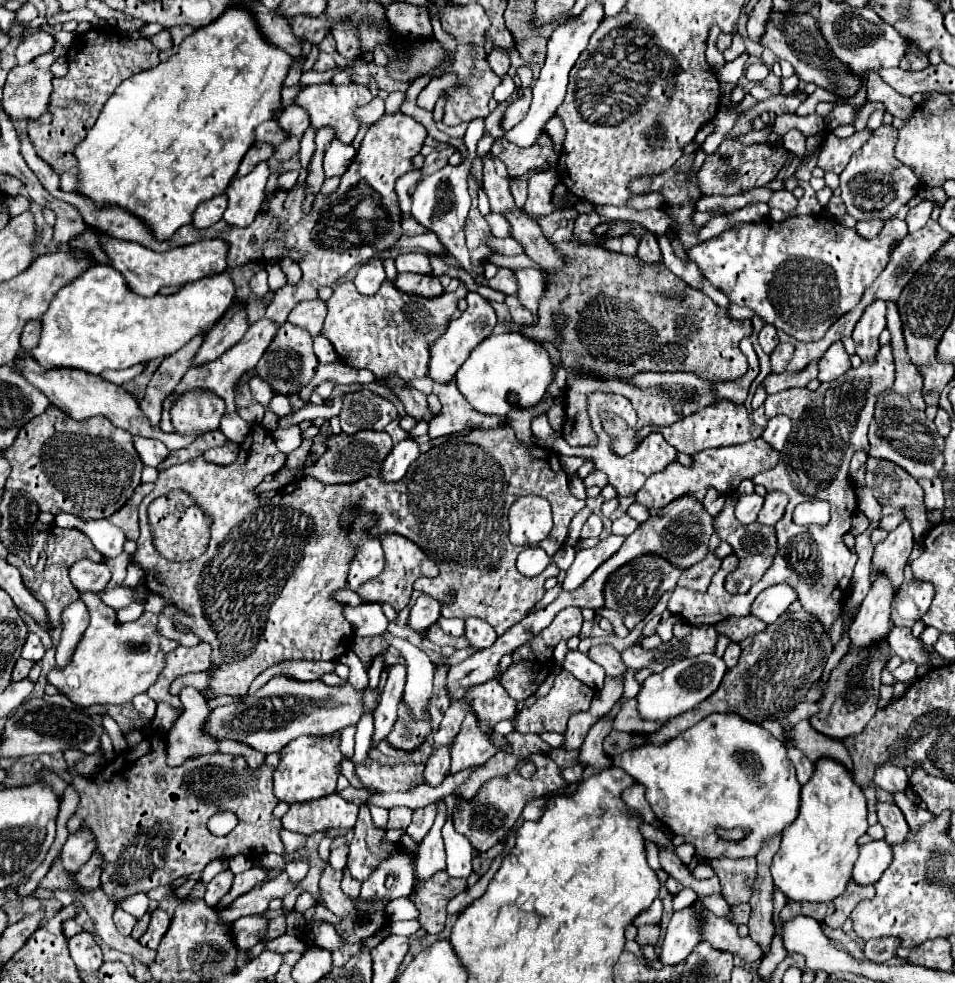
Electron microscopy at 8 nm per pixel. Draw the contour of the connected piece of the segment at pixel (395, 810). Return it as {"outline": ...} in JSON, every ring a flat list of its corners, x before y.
{"outline":[[392,807,390,809,390,819,388,819,388,829,408,829,412,821,412,809,408,807]]}

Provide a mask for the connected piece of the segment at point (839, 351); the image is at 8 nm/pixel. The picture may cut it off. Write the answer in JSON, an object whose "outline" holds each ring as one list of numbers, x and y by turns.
{"outline":[[842,341,830,345,830,349,822,355,818,369,820,369,818,381,834,381,850,369,850,355,846,353]]}

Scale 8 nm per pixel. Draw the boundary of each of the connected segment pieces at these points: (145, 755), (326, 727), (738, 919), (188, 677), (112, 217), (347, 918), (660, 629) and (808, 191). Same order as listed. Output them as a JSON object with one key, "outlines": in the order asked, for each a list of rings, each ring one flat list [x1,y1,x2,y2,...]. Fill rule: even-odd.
{"outlines":[[[162,733,150,735,140,741,136,747,120,753,110,765,106,763,94,775,80,775,76,771,78,761,86,755,78,753,78,749,66,749,64,759,68,763,68,773,72,777,74,787,80,793,80,803,76,813,68,819,68,833,74,835,80,829,90,829,96,841,96,851,102,853,102,891,114,901,122,903,122,899,134,893,146,893,156,889,158,885,168,885,180,877,188,877,194,873,202,873,202,869,214,859,230,859,238,853,246,857,260,857,264,853,286,855,286,847,280,839,282,819,274,817,274,807,278,799,272,789,272,773,274,767,262,763,258,769,250,769,244,757,240,755,224,755,222,751,210,755,188,757,178,767,168,767,168,741],[232,801,238,801,234,813,238,815,238,825,228,833,228,837,216,837,208,831,206,823,212,815,232,809]],[[276,675,252,699,246,699,244,703,216,707,210,715,206,731,218,741,236,739,252,745,262,753,274,753,282,751,284,745,300,735,324,737,334,735,348,725,358,725,362,715,374,715,380,695,382,691,378,687,372,689,370,685,364,691,358,691,348,681,330,687,318,679,298,681,286,675]],[[748,903,734,905,734,907,732,907,732,911,734,911,734,919,732,919,732,923,734,923,734,925,746,923,746,921,748,921,748,917,750,917,750,905,748,905]],[[210,670,199,673,188,673,182,675,173,681,170,686,170,693,178,695,183,687,190,686,198,691,203,691,207,688,210,681]],[[404,113,384,115,362,139,362,145,348,173,340,181,340,187,330,197,322,197,322,193,318,193,308,213,302,209,308,187,306,183,296,183,288,191,276,189,268,199,268,209,260,211,254,223,248,227,234,229,232,225,226,225,226,221,218,221,216,225,206,229,194,229,194,225,184,225,182,229,178,229,178,233,174,233,174,237,166,241,158,241,142,219,134,217,132,213,126,213,126,209,118,209,118,205,104,205,102,209,98,209,98,205,94,205,94,201,86,201,82,193,62,191,58,185,60,175,54,173,50,165,46,165,40,157,36,157,26,135,20,135,22,141,20,153,52,197,74,205,82,213,86,225,102,233,108,233,116,239,136,241,152,251,168,251,172,247,188,245,200,239,222,237,224,241,230,243,228,267,238,267,246,261,274,263,282,259,292,259,300,263,304,273,302,281,296,285,286,284,276,290,266,311,268,319,274,319,278,325,282,325,286,321,286,315,296,303,316,299,320,287,334,285,334,281,344,277,352,267,362,265,364,261,396,245,396,241,402,237,402,211,398,207,398,195,394,191,394,185,398,177,402,177,408,171,414,171,412,159,420,153,426,137,426,128,418,121,414,121,410,115]],[[330,865,324,869,322,879,320,879,320,893,322,893,324,905,326,905,334,915,342,917,342,923,336,925,336,931,338,931,338,935,346,941,346,945,344,945,340,951,336,951,333,954,333,964,336,967,343,967,354,953,360,951,362,941,364,941,366,937,374,935,378,929,382,929,382,927,386,925,386,917,384,917,384,905,386,905,386,903,372,903,372,901,368,903,368,901,364,901,364,899,354,899,354,901,352,901,352,899,348,899,348,897,342,893,340,881,342,881,342,871,332,869]],[[670,617,670,619,666,619,666,621,662,621,658,627,656,627,656,633,662,637,662,641,668,641,670,637,674,637,674,633,672,633,672,629,674,629,674,625,676,625,676,621,678,621,678,617]],[[798,181,798,185,804,189,804,195,802,195,800,201,798,201,798,211,796,211,796,215,814,215,814,213,820,213,822,207,818,205,816,193,814,193,814,189,810,187,810,183,808,183,808,181]]]}

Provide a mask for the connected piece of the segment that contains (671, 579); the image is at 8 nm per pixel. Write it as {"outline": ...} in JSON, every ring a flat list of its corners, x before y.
{"outline":[[644,555,638,561,632,561,630,565,620,567,618,573,614,573,608,579,606,589,604,589,604,595,606,595,604,607,618,611,624,617,626,627,634,629,652,611,652,607,658,603,658,599,662,597,660,593,666,593,666,591,676,587,678,577,680,577,680,571,676,567,672,567,666,559]]}

